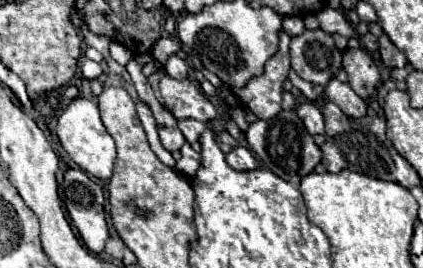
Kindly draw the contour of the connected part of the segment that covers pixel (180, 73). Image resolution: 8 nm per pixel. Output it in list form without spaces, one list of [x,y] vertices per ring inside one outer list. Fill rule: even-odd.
[[[170,56],[164,68],[166,68],[166,74],[168,74],[170,78],[176,78],[176,80],[186,78],[186,74],[188,74],[188,66],[186,66],[186,62],[180,60],[178,56]]]

